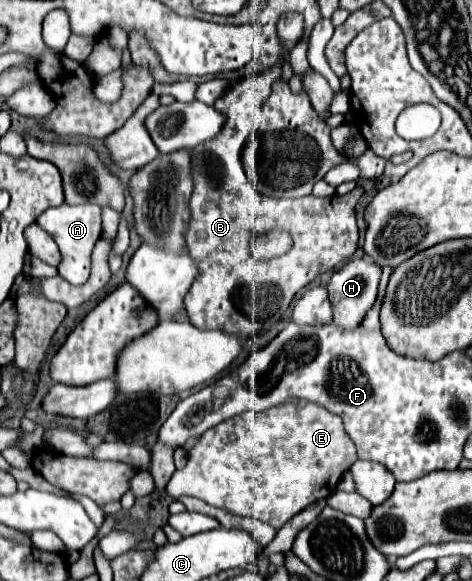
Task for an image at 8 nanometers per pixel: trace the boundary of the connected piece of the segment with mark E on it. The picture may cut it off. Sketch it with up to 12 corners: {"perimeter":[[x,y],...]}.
{"perimeter":[[290,400],[204,432],[166,484],[280,530],[356,446]]}

